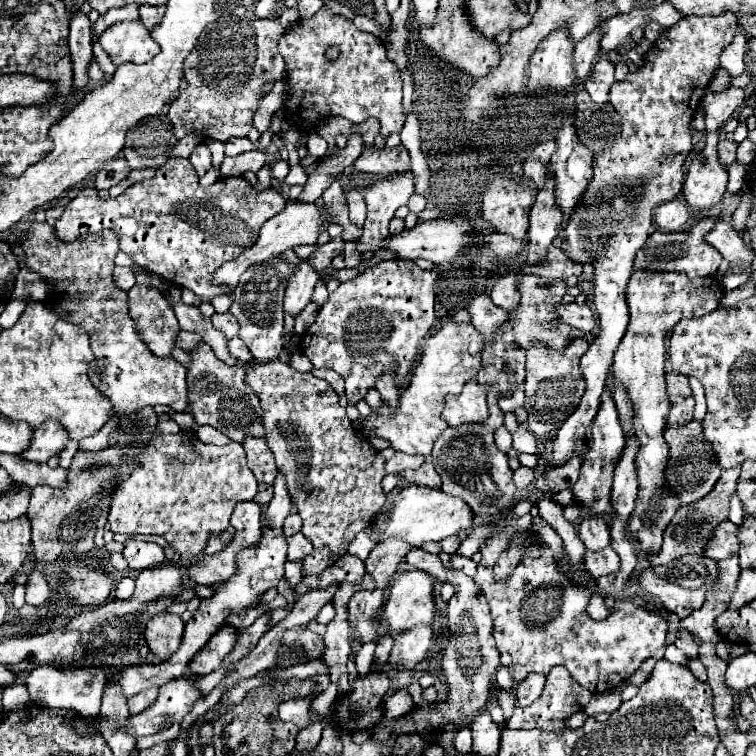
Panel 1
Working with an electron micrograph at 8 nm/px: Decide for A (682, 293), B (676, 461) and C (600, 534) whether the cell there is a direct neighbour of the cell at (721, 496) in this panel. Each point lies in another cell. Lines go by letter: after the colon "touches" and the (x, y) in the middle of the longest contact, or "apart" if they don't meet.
A: touches (663, 531)
B: touches (705, 495)
C: apart

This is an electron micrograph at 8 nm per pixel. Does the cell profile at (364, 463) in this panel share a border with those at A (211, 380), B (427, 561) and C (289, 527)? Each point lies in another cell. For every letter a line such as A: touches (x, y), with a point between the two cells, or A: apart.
A: touches (258, 401)
B: apart
C: touches (301, 520)

